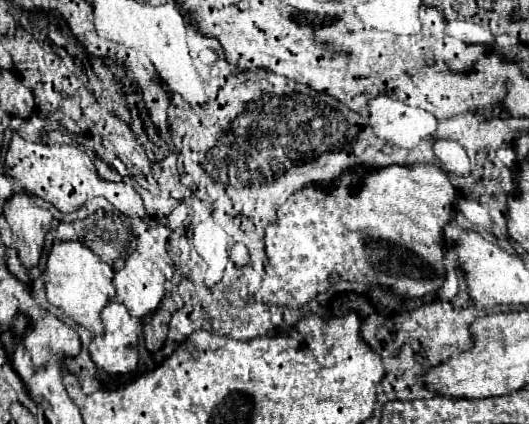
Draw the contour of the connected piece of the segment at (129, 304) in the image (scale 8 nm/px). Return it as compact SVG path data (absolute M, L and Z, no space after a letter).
M159 225L159 227L149 227L137 243L137 249L127 257L125 265L115 273L113 285L116 291L115 303L123 303L129 309L129 315L133 317L143 317L147 313L153 313L163 295L165 295L165 283L173 277L175 265L173 259L169 257L169 227Z

